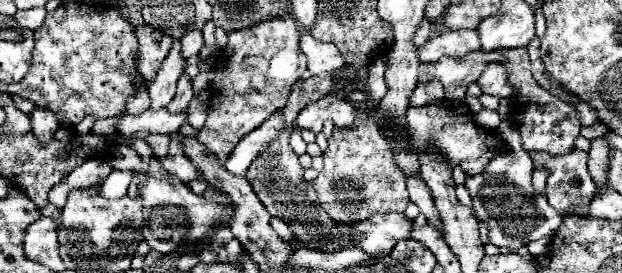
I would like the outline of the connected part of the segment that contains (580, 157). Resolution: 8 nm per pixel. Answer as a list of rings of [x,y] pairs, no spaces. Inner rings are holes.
[[[571,150],[563,156],[547,156],[545,152],[531,152],[535,160],[535,168],[547,168],[551,172],[547,180],[547,202],[555,208],[555,212],[563,218],[567,216],[587,216],[589,200],[593,198],[597,186],[587,170],[587,152]]]

